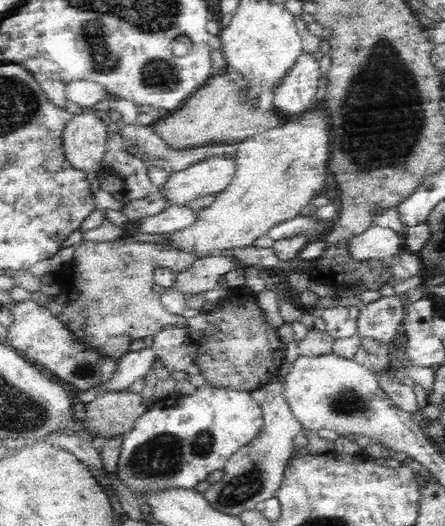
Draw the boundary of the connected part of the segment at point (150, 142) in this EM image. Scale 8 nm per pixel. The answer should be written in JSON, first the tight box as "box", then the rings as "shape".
{"box":[118,122,237,173],"shape":[[[136,122],[119,125],[118,133],[122,140],[122,146],[124,146],[124,149],[130,156],[140,158],[147,166],[155,166],[155,168],[161,168],[161,170],[165,170],[168,173],[181,172],[181,170],[197,164],[200,160],[216,154],[233,153],[236,156],[237,152],[236,143],[207,143],[203,146],[181,147],[179,149],[179,147],[167,145],[163,141],[163,137],[155,131],[155,127],[152,125],[139,126]]]}

